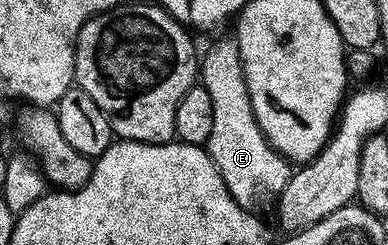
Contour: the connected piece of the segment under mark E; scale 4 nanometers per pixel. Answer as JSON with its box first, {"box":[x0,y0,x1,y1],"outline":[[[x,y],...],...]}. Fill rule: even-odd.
{"box":[200,38,292,209],"outline":[[[237,38],[218,39],[206,52],[201,52],[200,85],[204,89],[208,89],[208,94],[212,97],[212,133],[208,144],[212,161],[216,165],[216,169],[220,169],[220,177],[224,177],[224,185],[228,185],[236,202],[247,209],[259,209],[258,207],[265,205],[266,199],[273,200],[281,195],[284,185],[288,185],[290,180],[292,164],[266,140],[265,133],[260,129],[260,125],[252,113],[252,105],[242,72],[242,63],[238,59]]]}

